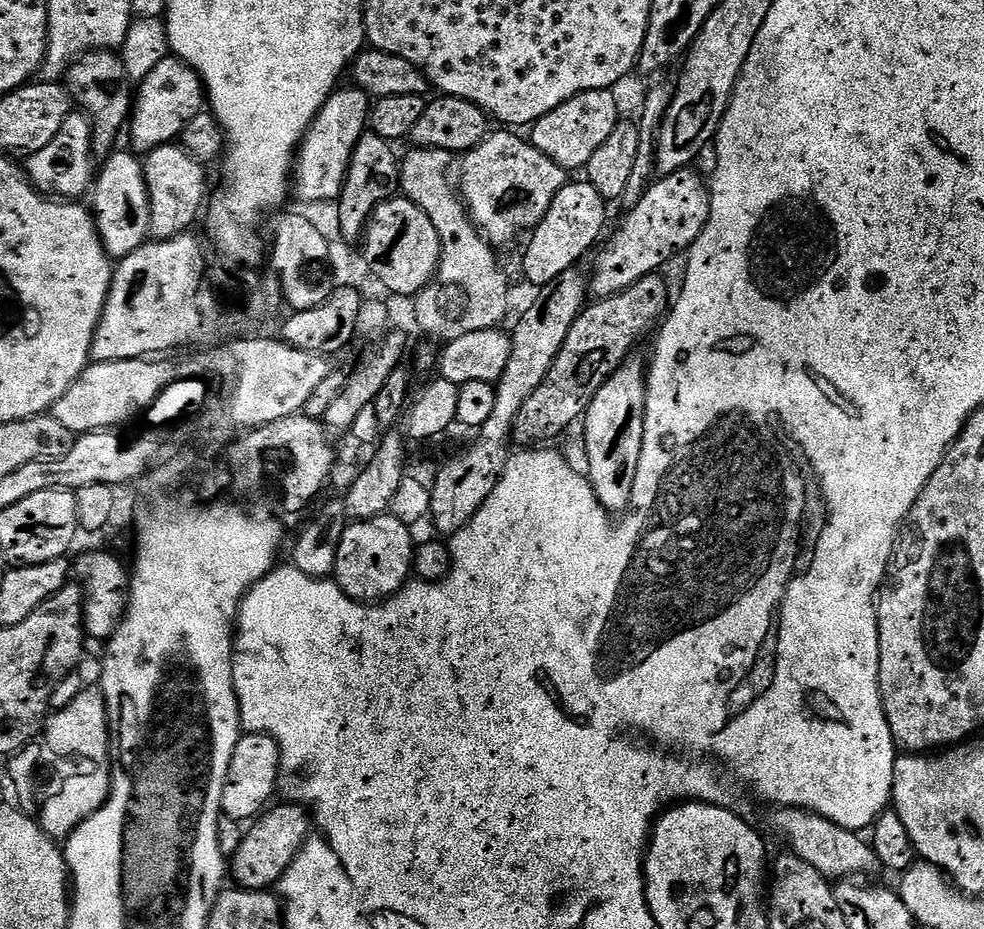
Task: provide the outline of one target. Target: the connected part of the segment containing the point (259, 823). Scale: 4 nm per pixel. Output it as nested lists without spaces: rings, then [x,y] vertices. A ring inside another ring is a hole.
[[[299,802],[291,803],[280,805],[277,803],[275,806],[269,807],[245,831],[238,850],[230,857],[230,876],[231,879],[232,876],[236,879],[233,881],[239,887],[268,890],[279,885],[280,879],[284,877],[290,866],[290,862],[294,862],[294,858],[302,850],[302,846],[313,831],[314,824],[310,819],[309,809],[305,805]]]

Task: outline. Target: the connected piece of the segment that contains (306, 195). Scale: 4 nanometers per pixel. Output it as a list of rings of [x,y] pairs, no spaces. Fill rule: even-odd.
[[[355,86],[344,87],[337,87],[332,97],[325,102],[320,113],[312,120],[312,124],[304,136],[304,141],[296,149],[294,196],[297,196],[297,201],[306,203],[326,202],[327,200],[339,201],[340,192],[343,190],[346,182],[350,158],[370,124],[370,97],[361,88]]]

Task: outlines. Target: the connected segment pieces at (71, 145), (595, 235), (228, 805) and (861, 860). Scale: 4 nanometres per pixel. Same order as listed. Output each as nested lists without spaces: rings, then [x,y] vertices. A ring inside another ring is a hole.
[[[76,110],[69,112],[54,139],[43,150],[38,150],[38,154],[27,157],[26,171],[33,186],[49,198],[72,202],[80,198],[84,191],[85,195],[94,184],[92,125],[88,117]]]
[[[564,184],[562,190],[554,196],[554,202],[550,202],[550,210],[546,210],[542,222],[531,229],[532,241],[524,252],[522,276],[545,289],[559,276],[566,274],[566,270],[577,267],[581,263],[579,260],[601,243],[605,235],[604,223],[608,220],[608,208],[609,205],[602,198],[602,194],[598,194],[592,184]]]
[[[264,732],[241,735],[230,758],[230,770],[226,770],[226,782],[222,786],[220,803],[221,813],[241,822],[255,821],[273,803],[272,795],[276,792],[276,783],[280,776],[282,777],[280,751],[274,738]]]
[[[777,807],[769,814],[768,824],[792,847],[789,848],[791,855],[802,858],[802,862],[810,862],[810,866],[814,866],[814,870],[818,870],[818,874],[830,882],[864,878],[867,872],[880,868],[880,860],[874,854],[871,843],[861,833],[838,826],[817,812],[807,812],[804,808]]]

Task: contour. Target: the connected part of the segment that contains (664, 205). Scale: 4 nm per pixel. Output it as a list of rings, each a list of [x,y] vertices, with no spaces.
[[[686,167],[669,176],[653,179],[638,203],[627,209],[626,215],[628,217],[621,222],[620,229],[612,237],[609,235],[603,241],[602,247],[595,253],[595,256],[597,255],[596,265],[593,266],[592,272],[590,271],[590,292],[596,300],[610,298],[614,294],[634,286],[634,282],[659,273],[660,267],[667,260],[674,259],[679,252],[680,255],[687,253],[688,249],[702,234],[702,230],[710,218],[710,188],[705,177],[703,180],[698,173],[692,171],[696,170]]]

